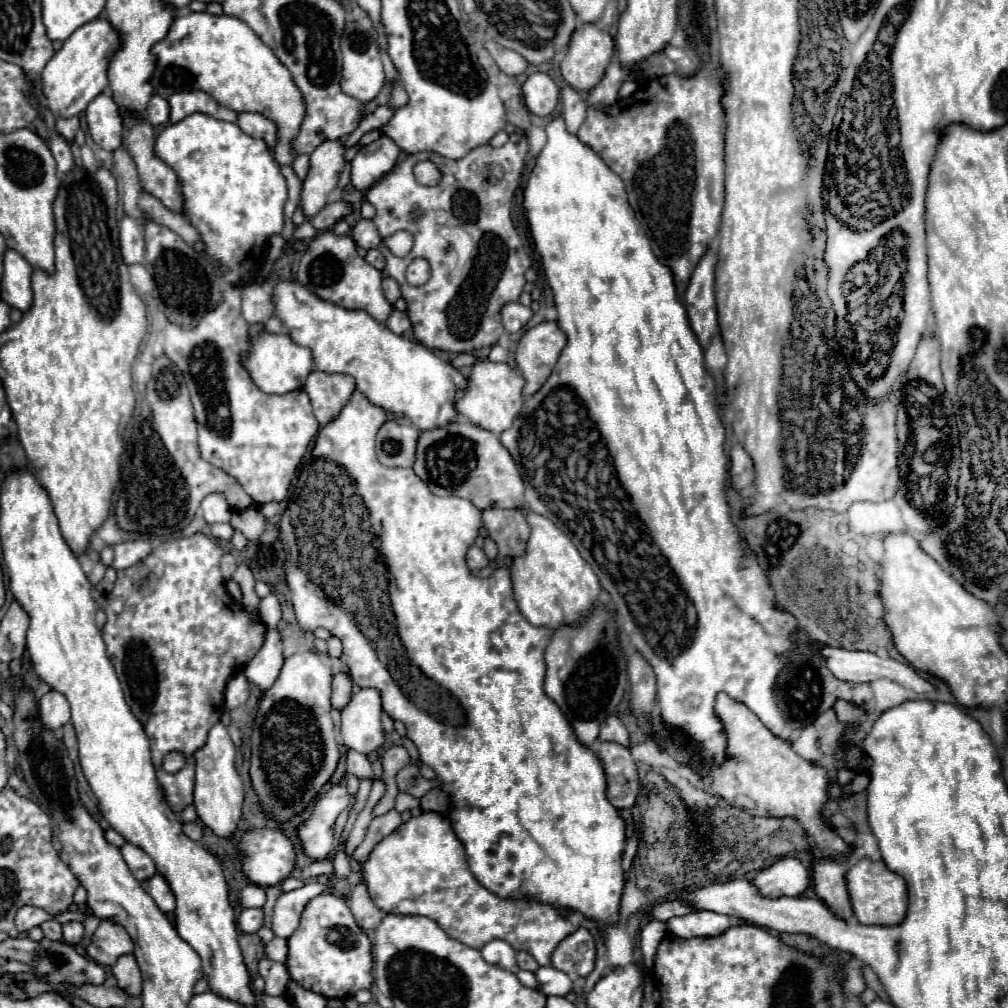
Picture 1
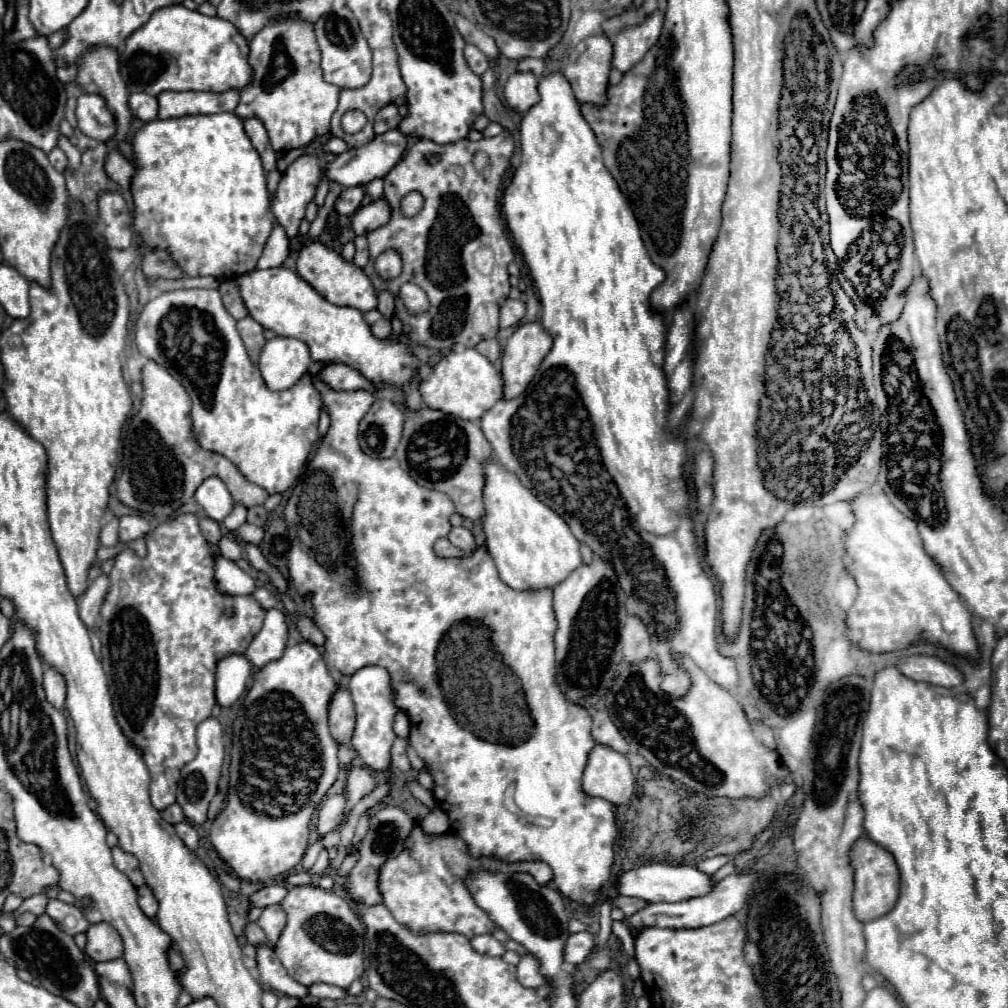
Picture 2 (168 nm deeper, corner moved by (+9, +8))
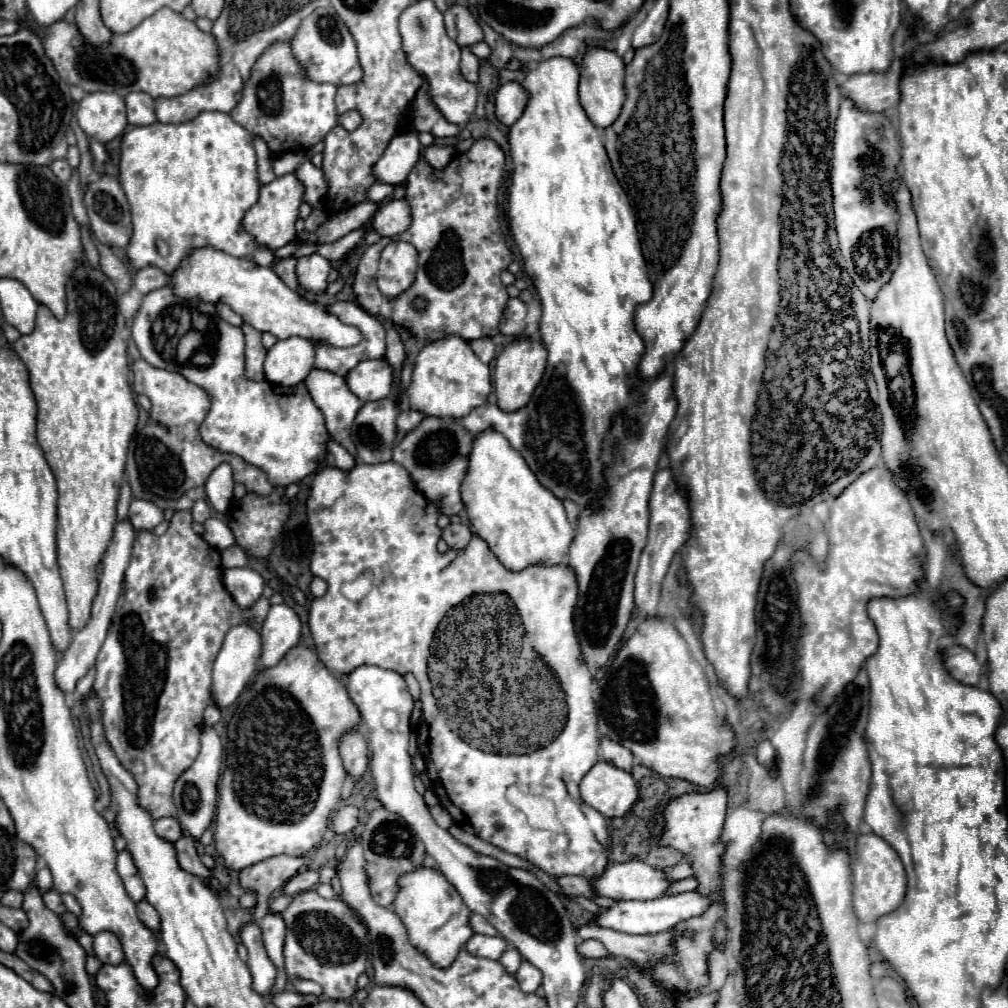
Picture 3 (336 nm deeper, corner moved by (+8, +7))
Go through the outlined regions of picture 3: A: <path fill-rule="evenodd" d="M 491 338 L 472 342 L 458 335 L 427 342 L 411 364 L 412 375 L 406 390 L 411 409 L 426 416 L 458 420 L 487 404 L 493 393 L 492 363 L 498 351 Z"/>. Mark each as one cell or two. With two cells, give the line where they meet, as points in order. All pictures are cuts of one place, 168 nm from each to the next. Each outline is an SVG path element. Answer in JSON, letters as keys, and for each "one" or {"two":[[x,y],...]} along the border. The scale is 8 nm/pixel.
{"A":{"two":[[469,342],[471,350],[481,360],[491,365]]}}

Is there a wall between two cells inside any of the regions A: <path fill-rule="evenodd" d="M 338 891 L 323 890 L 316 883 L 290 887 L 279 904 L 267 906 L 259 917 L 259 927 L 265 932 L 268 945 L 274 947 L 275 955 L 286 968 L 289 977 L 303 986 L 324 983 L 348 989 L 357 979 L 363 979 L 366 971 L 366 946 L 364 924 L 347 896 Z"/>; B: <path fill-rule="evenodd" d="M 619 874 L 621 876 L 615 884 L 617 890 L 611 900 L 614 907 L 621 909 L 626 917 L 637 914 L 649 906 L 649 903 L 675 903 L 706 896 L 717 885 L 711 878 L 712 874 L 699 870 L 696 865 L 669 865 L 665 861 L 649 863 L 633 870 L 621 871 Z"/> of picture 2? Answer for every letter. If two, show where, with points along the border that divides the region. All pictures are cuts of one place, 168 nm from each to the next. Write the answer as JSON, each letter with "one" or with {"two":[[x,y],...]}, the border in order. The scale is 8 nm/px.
{"A":{"two":[[280,903],[286,919],[285,925],[280,931],[274,946]]},"B":{"two":[[616,893],[640,897],[650,902]]}}

